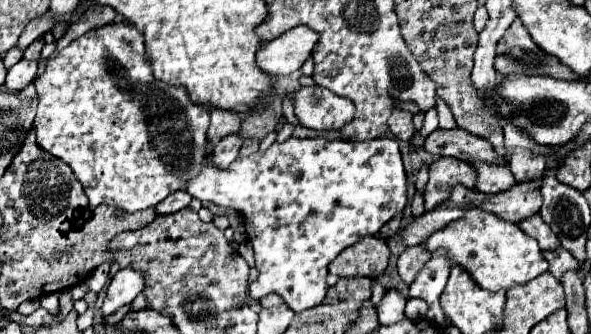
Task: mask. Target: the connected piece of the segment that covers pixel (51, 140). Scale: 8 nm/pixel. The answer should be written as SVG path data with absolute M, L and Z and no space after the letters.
M105 24L101 28L89 30L87 34L79 36L77 40L73 40L67 48L63 48L55 58L47 60L45 72L39 74L35 78L35 88L39 94L39 108L37 108L37 116L35 116L35 132L37 132L37 144L51 152L53 156L61 158L65 164L71 166L71 170L75 172L77 180L81 182L85 196L89 198L89 206L115 206L115 208L123 208L127 212L139 212L139 210L147 210L149 206L157 206L165 196L169 196L175 190L183 190L185 182L193 176L199 174L201 162L205 158L205 142L207 142L207 128L209 128L209 108L201 108L201 104L193 104L189 100L189 96L185 96L185 88L173 88L173 84L165 84L163 80L157 80L151 72L149 60L145 56L145 48L143 48L143 34L131 26L125 24Z

